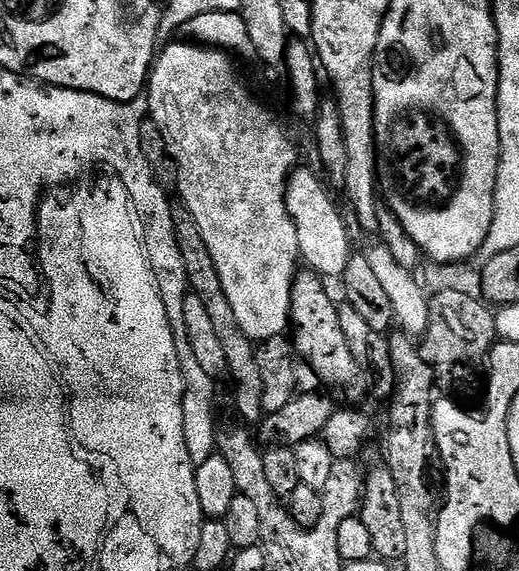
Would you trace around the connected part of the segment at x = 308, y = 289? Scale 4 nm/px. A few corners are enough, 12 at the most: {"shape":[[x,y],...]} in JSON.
{"shape":[[314,272],[293,293],[294,352],[327,385],[361,367]]}

